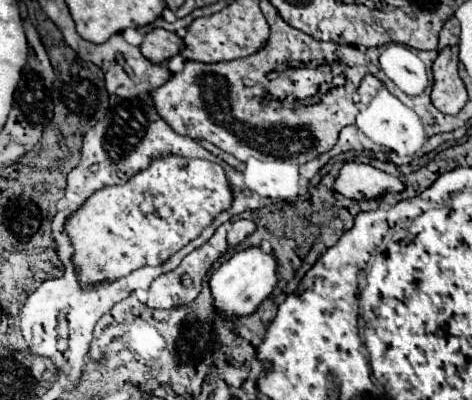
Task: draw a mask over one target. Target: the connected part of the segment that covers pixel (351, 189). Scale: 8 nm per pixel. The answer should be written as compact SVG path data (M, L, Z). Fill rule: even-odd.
M344 163L336 191L348 199L378 199L390 191L404 191L404 181L366 163Z

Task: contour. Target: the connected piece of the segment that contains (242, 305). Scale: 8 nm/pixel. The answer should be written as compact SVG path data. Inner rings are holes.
M248 247L234 253L226 263L214 271L210 279L210 289L214 295L214 307L220 315L226 317L242 317L256 311L256 307L272 293L278 283L278 259L272 251L262 247Z

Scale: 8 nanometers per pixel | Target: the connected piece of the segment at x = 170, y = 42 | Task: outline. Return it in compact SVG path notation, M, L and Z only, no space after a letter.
M154 29L144 37L140 51L148 61L162 63L174 57L176 53L180 53L182 47L184 47L184 41L176 33L170 33L166 29Z

